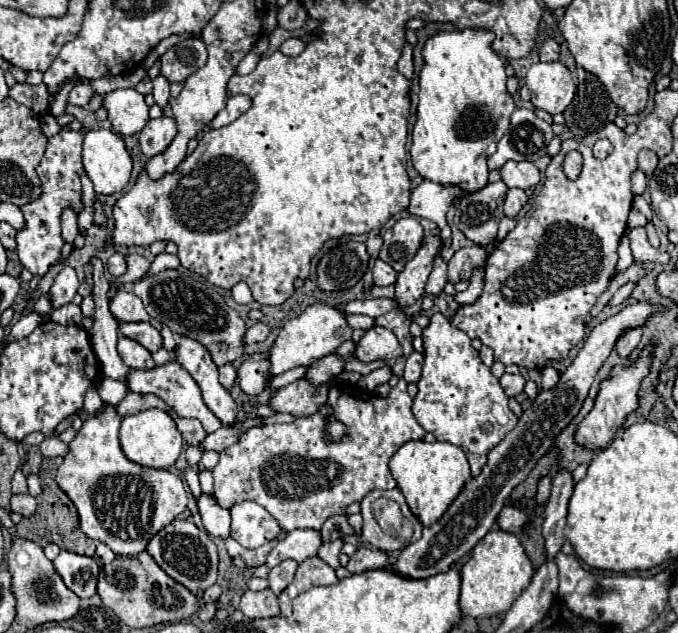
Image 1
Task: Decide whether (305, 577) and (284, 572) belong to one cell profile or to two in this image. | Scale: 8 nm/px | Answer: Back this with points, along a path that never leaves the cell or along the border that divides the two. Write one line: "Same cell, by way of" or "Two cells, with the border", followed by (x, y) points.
Two cells, with the border (278, 596), (292, 583), (292, 580), (295, 578), (295, 573), (298, 569), (298, 564)

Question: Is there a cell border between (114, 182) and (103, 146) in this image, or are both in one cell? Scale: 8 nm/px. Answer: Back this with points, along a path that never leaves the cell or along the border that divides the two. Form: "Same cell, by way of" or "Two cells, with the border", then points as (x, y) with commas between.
Same cell, by way of (106, 164)

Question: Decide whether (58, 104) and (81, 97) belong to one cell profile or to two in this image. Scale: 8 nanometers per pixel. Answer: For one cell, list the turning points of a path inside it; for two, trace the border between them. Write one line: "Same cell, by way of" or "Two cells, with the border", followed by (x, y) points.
Two cells, with the border (67, 103), (68, 92), (76, 84), (87, 83)

